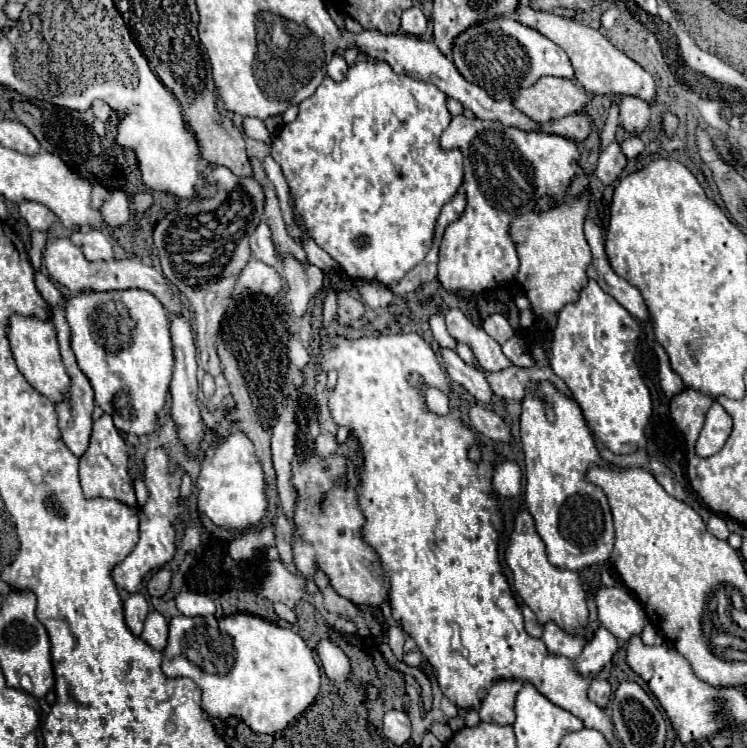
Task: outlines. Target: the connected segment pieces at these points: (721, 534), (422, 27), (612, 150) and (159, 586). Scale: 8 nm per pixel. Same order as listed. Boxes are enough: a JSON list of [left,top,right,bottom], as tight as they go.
[[706,514,730,540],[402,6,426,36],[596,142,626,186],[146,568,172,596]]

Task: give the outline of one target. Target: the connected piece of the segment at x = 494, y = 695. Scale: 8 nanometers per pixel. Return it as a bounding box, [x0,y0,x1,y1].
[478,678,524,724]

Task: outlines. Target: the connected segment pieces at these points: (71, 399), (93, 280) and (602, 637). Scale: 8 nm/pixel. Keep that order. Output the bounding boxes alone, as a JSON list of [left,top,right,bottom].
[[52,310,94,456],[42,238,182,314],[574,626,618,676]]

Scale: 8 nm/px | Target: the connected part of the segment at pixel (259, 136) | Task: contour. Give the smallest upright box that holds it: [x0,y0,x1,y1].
[244,118,272,144]

